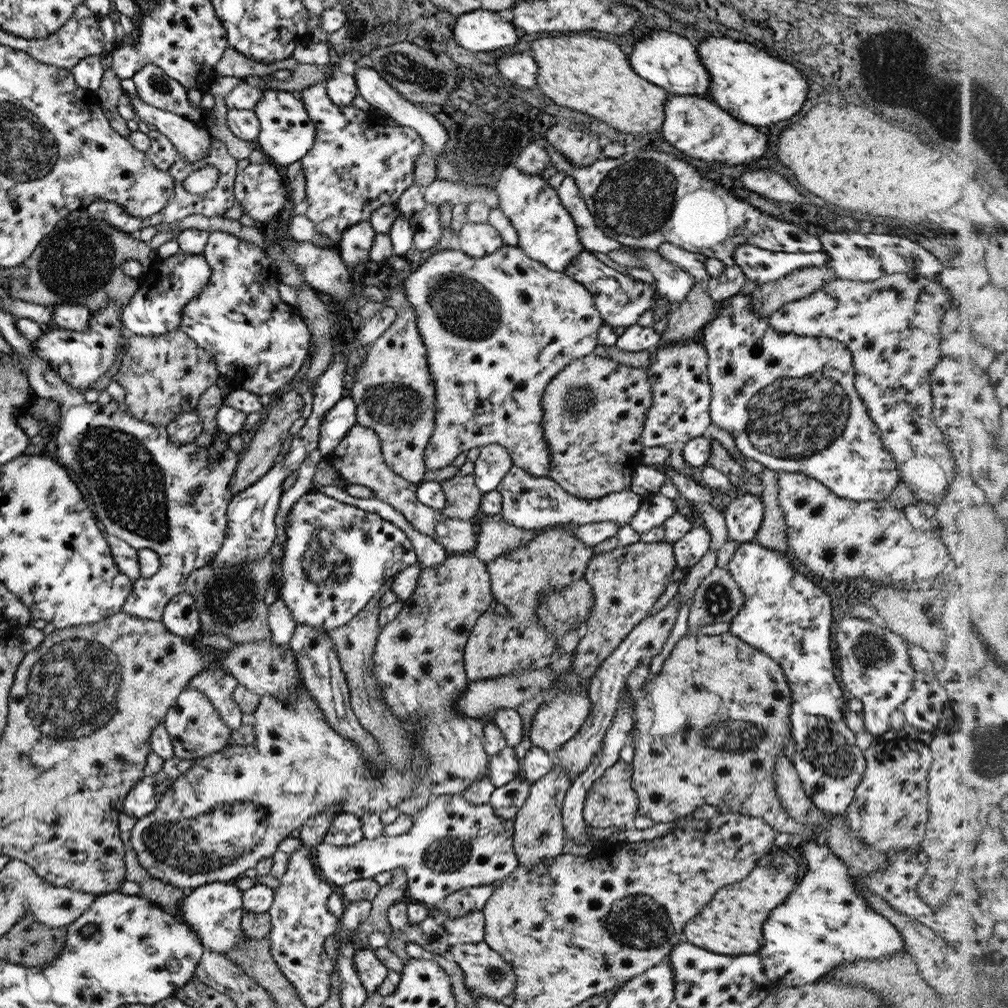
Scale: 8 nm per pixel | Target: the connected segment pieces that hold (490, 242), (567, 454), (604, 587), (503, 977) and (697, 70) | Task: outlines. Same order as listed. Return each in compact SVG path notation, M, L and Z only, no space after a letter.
M488 222L465 223L456 235L459 250L475 259L491 254L504 245L499 233Z
M593 353L575 359L545 386L541 395L541 434L549 447L547 478L580 500L601 498L627 489L631 475L641 464L639 442L651 387L644 370L622 366Z
M638 540L625 546L616 545L609 552L591 555L582 578L593 589L594 605L584 621L586 631L575 648L571 667L582 679L589 680L596 667L623 642L625 635L649 614L676 567L672 543L665 541L646 543Z
M483 941L476 943L453 942L448 948L450 956L453 956L455 964L458 964L463 973L466 989L472 998L476 996L486 996L498 1003L502 998L514 992L515 974L509 963L501 958L497 952L491 950Z
M643 30L629 52L629 66L635 74L670 92L671 95L697 95L709 98L709 75L697 58L695 48L683 36L665 30Z

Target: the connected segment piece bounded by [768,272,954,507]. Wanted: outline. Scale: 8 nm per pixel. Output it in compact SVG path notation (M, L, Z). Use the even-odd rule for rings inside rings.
M894 272L877 280L841 280L826 282L809 296L782 304L768 316L774 331L799 336L821 337L843 343L853 356L851 364L855 370L853 388L867 409L869 420L875 424L877 436L884 449L891 453L901 481L915 500L932 507L941 501L950 475L954 470L954 458L945 437L935 427L932 418L932 392L929 375L939 362L940 324L945 311L951 307L948 292L933 279L916 273Z

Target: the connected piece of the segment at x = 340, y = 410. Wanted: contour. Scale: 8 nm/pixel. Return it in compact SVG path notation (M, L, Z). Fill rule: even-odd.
M344 395L325 413L319 426L316 448L323 459L326 459L326 454L341 442L354 425L356 425L355 404Z

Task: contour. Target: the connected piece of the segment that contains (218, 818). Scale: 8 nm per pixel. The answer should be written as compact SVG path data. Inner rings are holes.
M302 676L288 699L262 696L249 717L255 744L228 744L224 749L193 760L191 768L163 791L156 807L137 819L129 831L131 850L150 878L186 891L211 882L233 882L260 860L271 857L280 842L290 837L290 832L328 806L361 817L368 812L380 814L388 808L396 808L398 800L410 796L409 792L402 791L412 784L410 779L390 777L387 762L381 779L370 773L368 760L358 749L358 744L336 733L327 724Z

